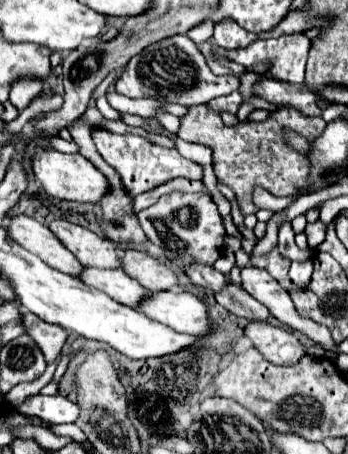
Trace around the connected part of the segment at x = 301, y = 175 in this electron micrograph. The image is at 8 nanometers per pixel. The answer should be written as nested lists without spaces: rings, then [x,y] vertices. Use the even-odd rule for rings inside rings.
[[[193,106],[189,114],[183,116],[181,130],[177,136],[183,138],[185,142],[203,144],[213,150],[213,168],[215,168],[217,180],[221,180],[223,184],[235,190],[241,213],[246,216],[251,214],[251,206],[254,206],[252,195],[256,186],[261,186],[277,197],[300,197],[325,186],[327,176],[319,178],[311,186],[306,186],[307,176],[309,176],[309,154],[313,149],[313,142],[322,134],[325,127],[326,122],[319,120],[319,117],[303,116],[291,107],[276,110],[265,122],[245,122],[237,126],[225,126],[221,116],[209,106]],[[287,129],[309,140],[311,145],[309,152],[299,154],[285,144],[281,130]]]

